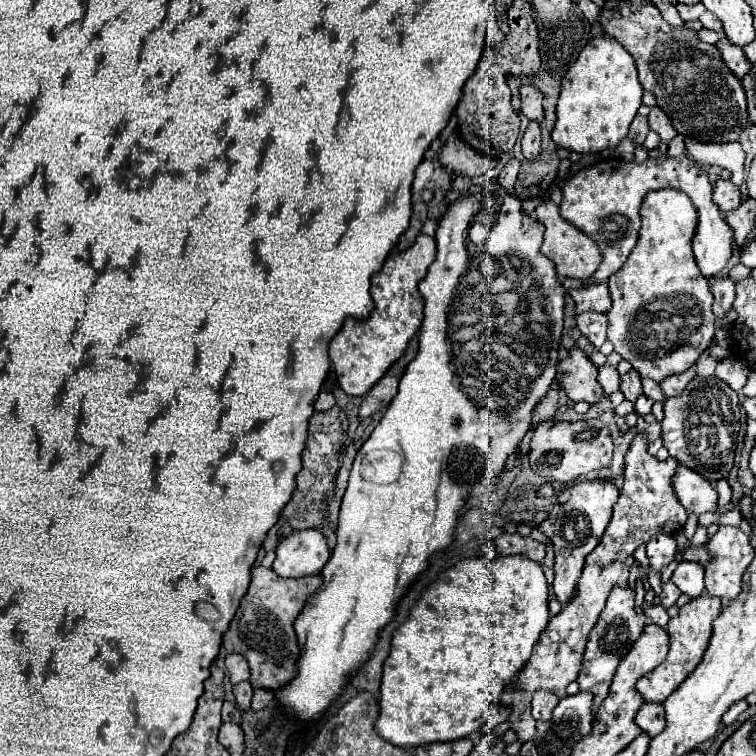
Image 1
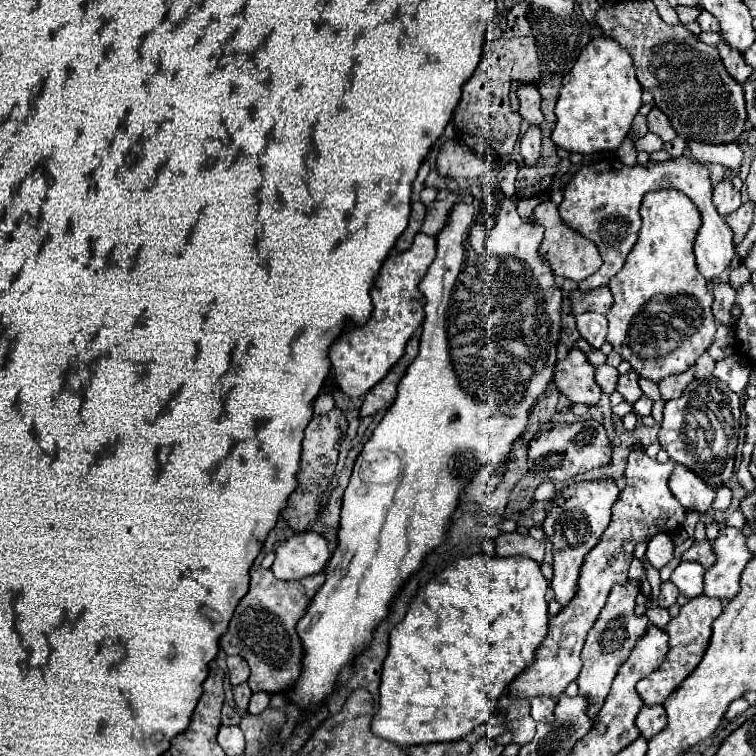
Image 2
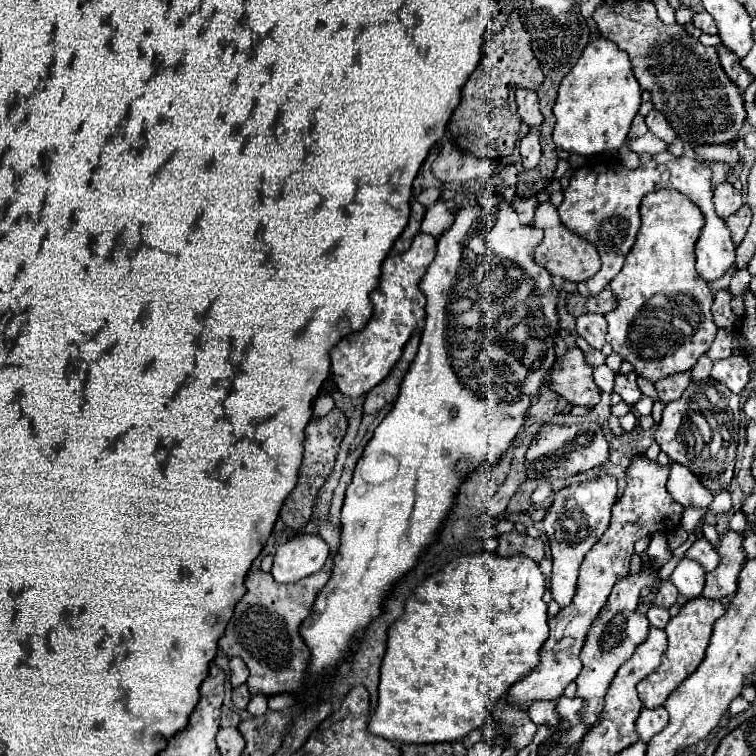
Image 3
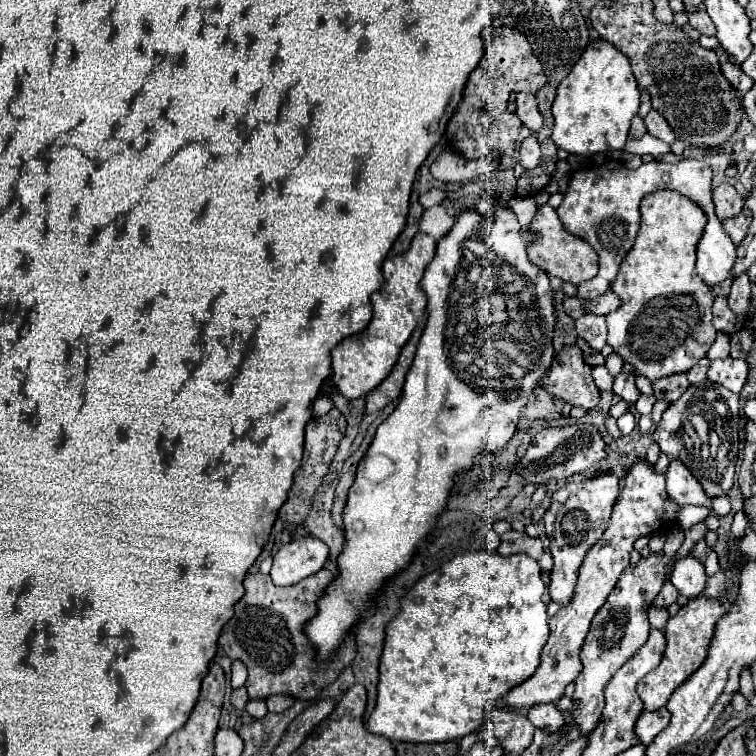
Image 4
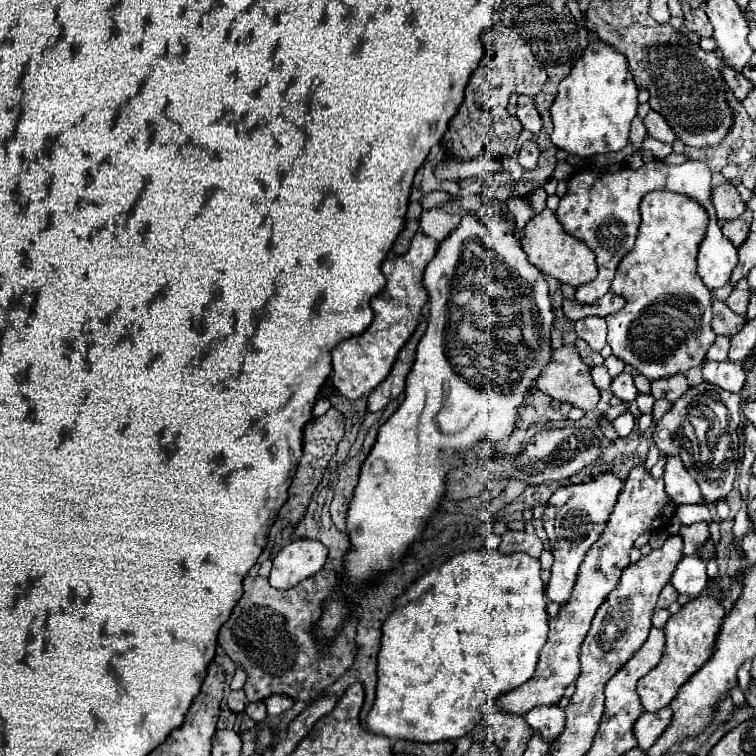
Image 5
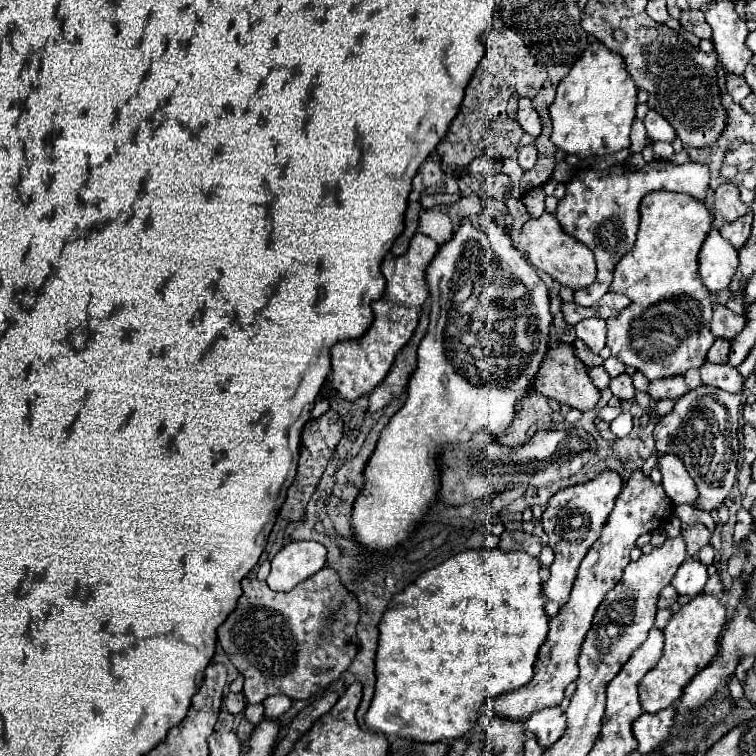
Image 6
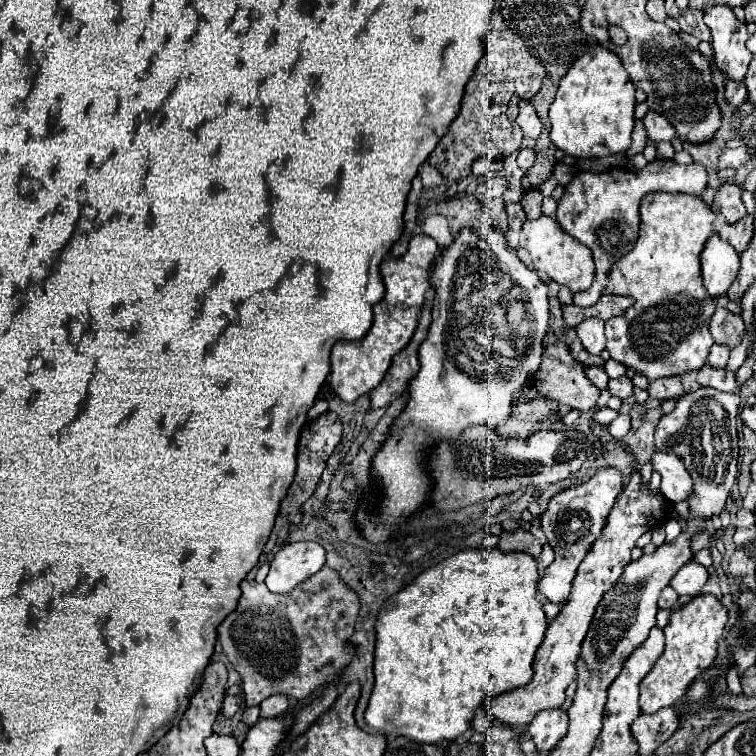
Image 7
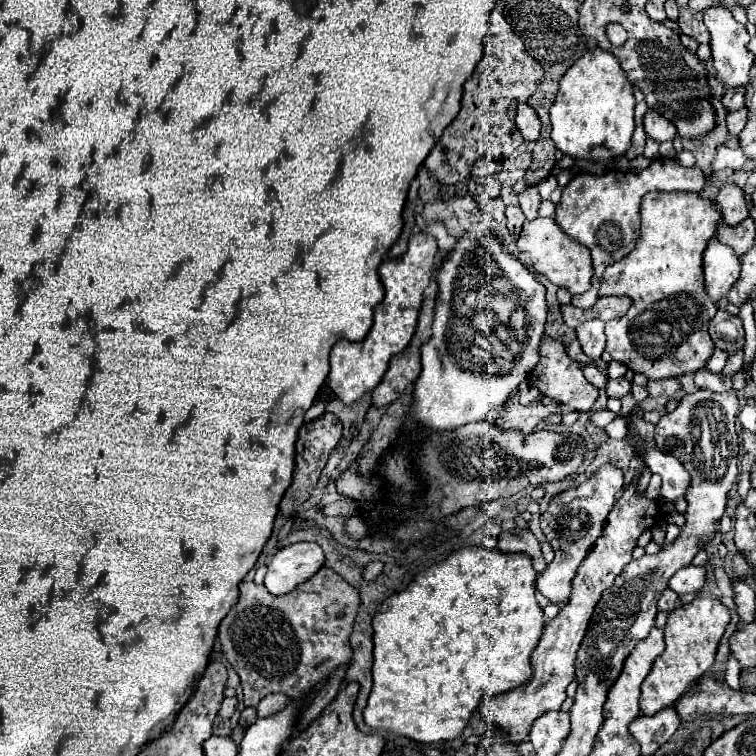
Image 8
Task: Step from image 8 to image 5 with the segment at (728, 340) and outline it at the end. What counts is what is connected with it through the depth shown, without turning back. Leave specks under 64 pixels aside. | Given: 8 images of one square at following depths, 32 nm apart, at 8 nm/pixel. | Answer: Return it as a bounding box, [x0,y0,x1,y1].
[712,300,746,336]

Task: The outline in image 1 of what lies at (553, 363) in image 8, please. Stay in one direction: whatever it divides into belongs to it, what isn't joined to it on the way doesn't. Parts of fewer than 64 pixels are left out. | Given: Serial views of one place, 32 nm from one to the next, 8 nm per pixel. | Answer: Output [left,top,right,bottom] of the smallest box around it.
[558,348,604,402]

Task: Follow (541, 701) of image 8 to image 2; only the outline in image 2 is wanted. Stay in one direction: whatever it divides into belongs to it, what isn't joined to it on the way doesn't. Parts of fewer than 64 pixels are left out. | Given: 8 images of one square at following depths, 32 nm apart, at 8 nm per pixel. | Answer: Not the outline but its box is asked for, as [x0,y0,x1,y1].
[510,446,686,698]

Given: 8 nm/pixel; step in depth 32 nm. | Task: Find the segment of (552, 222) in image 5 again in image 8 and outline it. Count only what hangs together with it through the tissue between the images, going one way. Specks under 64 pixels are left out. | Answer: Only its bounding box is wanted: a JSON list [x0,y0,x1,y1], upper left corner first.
[516,218,592,294]

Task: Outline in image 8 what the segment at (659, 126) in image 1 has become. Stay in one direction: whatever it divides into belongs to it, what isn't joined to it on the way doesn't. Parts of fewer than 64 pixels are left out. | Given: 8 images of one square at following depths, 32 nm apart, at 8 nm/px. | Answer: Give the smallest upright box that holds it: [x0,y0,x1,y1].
[644,108,676,142]

